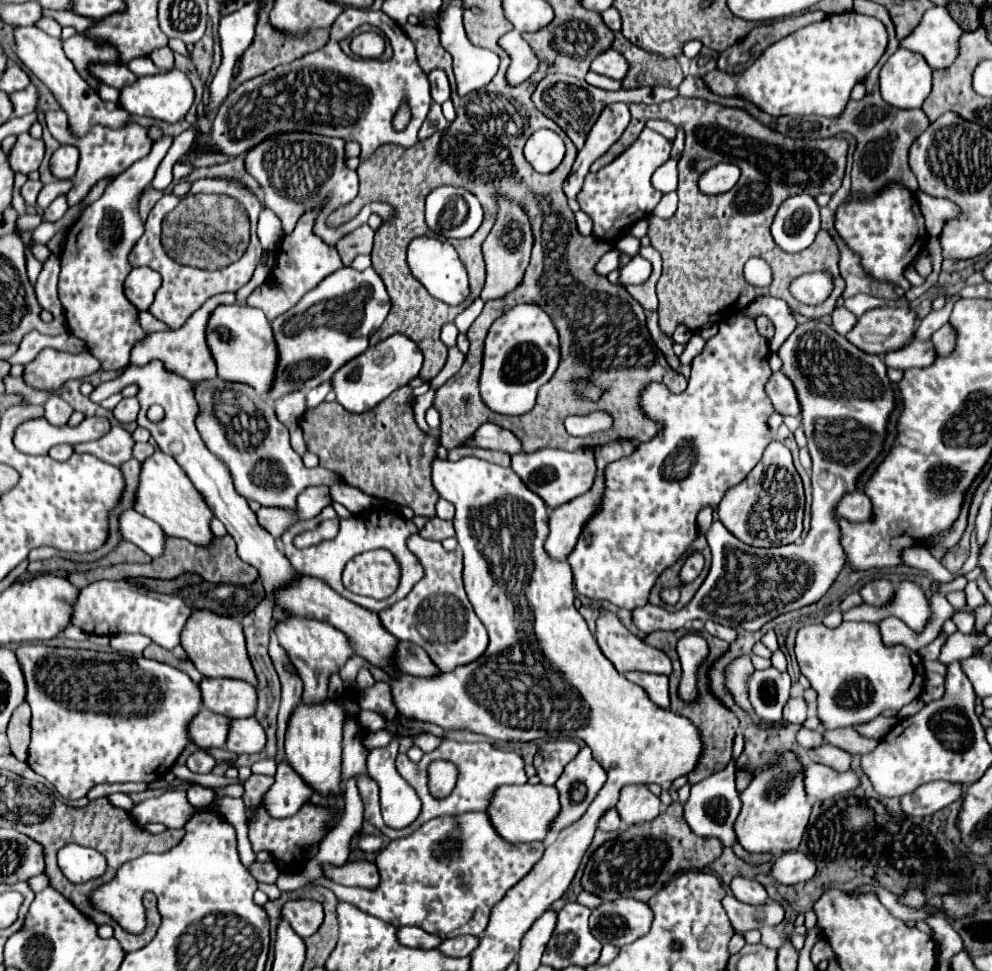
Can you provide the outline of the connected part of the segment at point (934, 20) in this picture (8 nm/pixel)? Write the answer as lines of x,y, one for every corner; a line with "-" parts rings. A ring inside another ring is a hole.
933,7
929,11
925,11
919,27
907,39
903,39
901,45
911,51
921,53
927,59
927,63
931,63
929,65
931,69
947,69
959,55
959,39
963,37
963,33
965,31
955,23
955,19
949,15
949,11
945,7

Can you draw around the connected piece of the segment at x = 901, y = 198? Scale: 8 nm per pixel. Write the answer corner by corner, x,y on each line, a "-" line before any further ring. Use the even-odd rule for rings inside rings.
891,187
891,191
883,191
883,195
867,199
867,203
859,203
849,195
849,203
841,205
837,211
835,227
845,243
861,255
863,269
869,275
879,281
889,281
905,291
911,289
911,283
903,277
903,271
913,259
911,247
919,237
919,229
925,229
923,215
917,201
911,199
911,191
903,191
903,187

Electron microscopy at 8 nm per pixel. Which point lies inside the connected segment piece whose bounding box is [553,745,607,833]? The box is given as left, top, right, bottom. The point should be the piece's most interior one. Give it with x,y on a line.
583,777

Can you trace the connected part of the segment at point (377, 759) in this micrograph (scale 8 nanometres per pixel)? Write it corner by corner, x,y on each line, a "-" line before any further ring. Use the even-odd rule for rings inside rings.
393,739
387,747
373,749
367,757
367,773
380,788
380,806
385,823
393,829
403,829
417,819
421,801
415,789
409,787
409,783
395,769
397,747
399,741

